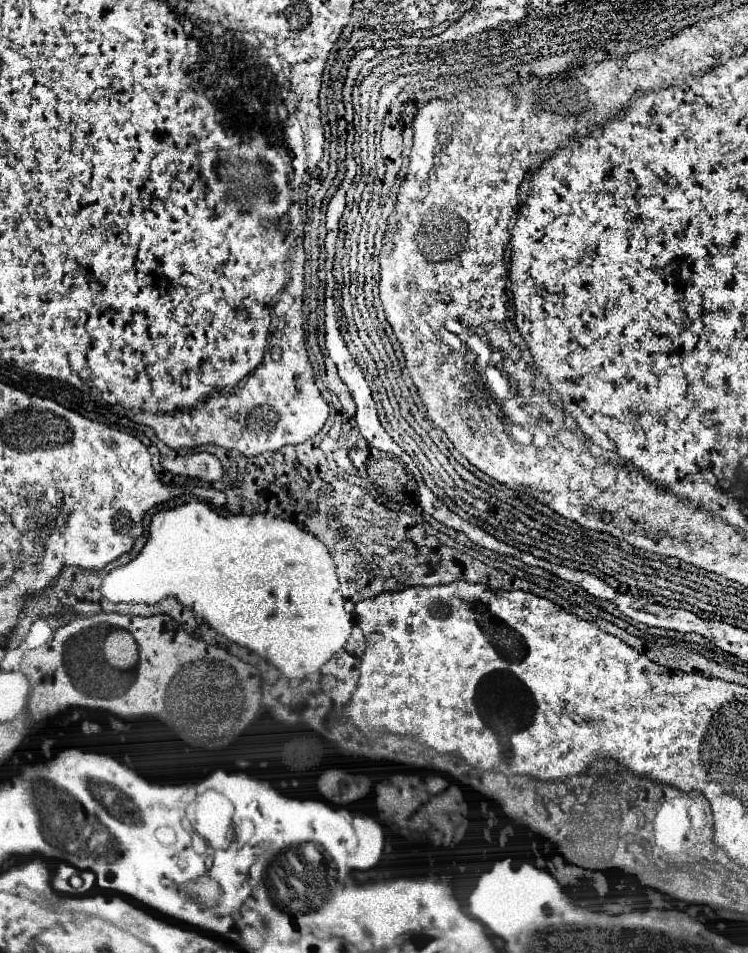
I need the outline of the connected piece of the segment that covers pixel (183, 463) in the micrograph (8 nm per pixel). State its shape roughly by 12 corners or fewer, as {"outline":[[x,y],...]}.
{"outline":[[212,453],[162,457],[174,475],[218,481],[222,465]]}

